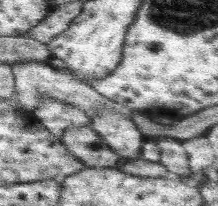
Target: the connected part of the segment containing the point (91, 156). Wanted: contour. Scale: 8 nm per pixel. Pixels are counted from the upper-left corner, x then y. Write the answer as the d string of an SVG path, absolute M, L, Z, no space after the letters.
M90 126L66 128L60 136L60 142L76 160L84 162L88 168L112 169L120 160L120 156L112 152L104 138Z

